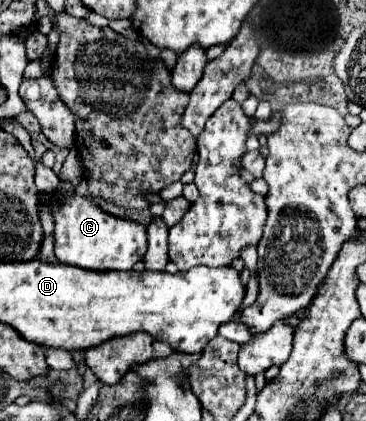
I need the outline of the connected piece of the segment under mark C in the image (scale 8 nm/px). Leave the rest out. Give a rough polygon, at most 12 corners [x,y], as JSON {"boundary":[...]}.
{"boundary":[[47,193],[59,263],[129,271],[147,227]]}

